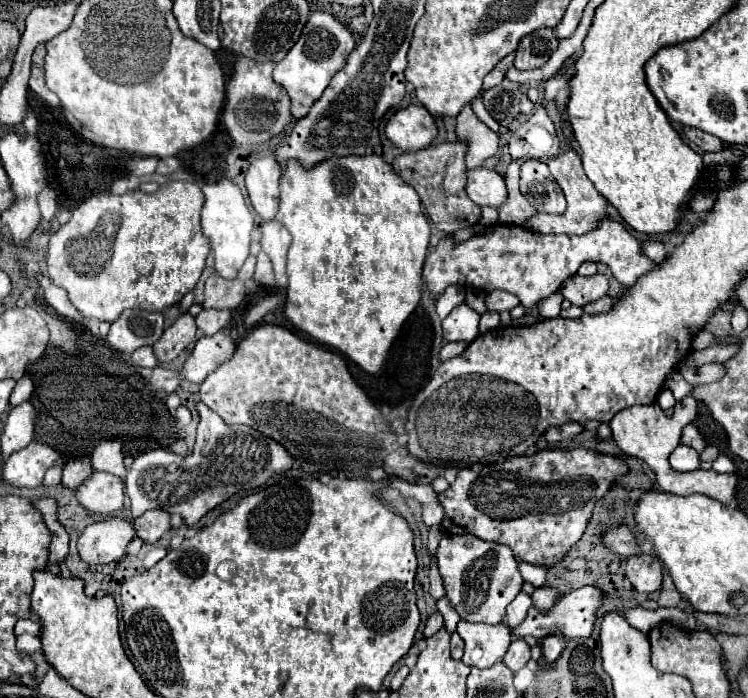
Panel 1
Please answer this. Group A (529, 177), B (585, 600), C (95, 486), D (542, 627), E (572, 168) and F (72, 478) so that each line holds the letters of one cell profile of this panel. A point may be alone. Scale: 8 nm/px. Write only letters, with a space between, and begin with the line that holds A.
A
B D
C
E
F

